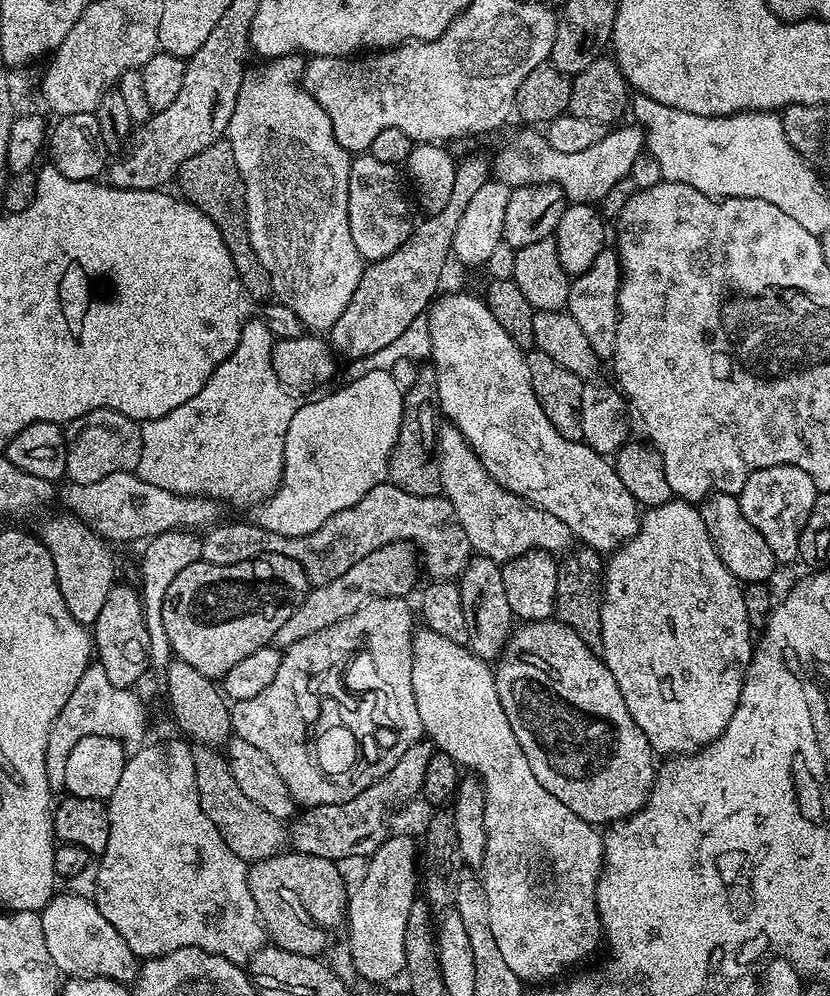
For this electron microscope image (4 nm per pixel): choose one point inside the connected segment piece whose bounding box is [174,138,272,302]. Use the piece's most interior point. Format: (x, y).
(211, 181)

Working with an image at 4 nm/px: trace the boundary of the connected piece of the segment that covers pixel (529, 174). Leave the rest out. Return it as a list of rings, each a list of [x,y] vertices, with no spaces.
[[[616,126],[611,130],[605,131],[604,136],[598,142],[594,142],[594,146],[589,146],[587,150],[582,150],[578,154],[558,154],[558,150],[554,150],[548,142],[547,135],[538,133],[536,130],[524,130],[528,132],[520,132],[500,153],[497,154],[496,160],[494,156],[494,176],[501,184],[508,185],[509,189],[525,188],[531,184],[557,184],[564,192],[565,197],[573,204],[591,204],[604,199],[607,191],[615,186],[618,182],[629,179],[633,175],[632,167],[636,164],[640,152],[645,151],[646,141],[644,138],[644,129],[639,126],[631,126],[632,128],[620,128],[624,126]]]

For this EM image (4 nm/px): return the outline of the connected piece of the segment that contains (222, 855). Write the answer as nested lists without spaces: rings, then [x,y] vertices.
[[[183,739],[180,740],[160,740],[157,744],[145,743],[144,747],[125,759],[122,778],[118,778],[118,786],[114,786],[114,794],[106,801],[110,818],[110,839],[106,842],[106,850],[98,858],[97,864],[100,865],[95,865],[94,868],[96,873],[94,901],[102,917],[106,918],[119,934],[122,934],[123,941],[130,946],[130,950],[138,958],[165,956],[183,948],[201,948],[207,952],[213,952],[215,956],[221,956],[230,962],[244,966],[247,965],[248,959],[266,944],[264,924],[260,921],[258,906],[254,906],[254,898],[250,894],[248,885],[249,865],[242,858],[238,858],[238,854],[234,854],[234,850],[230,850],[226,842],[222,842],[222,834],[218,834],[214,822],[206,818],[202,810],[202,802],[198,798],[198,781],[194,779],[192,748]]]

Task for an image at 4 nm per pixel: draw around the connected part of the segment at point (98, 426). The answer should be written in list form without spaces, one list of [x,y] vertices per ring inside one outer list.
[[[109,408],[90,410],[74,418],[64,428],[66,470],[64,476],[74,484],[89,484],[106,478],[106,474],[136,472],[142,458],[141,425],[126,414]]]

